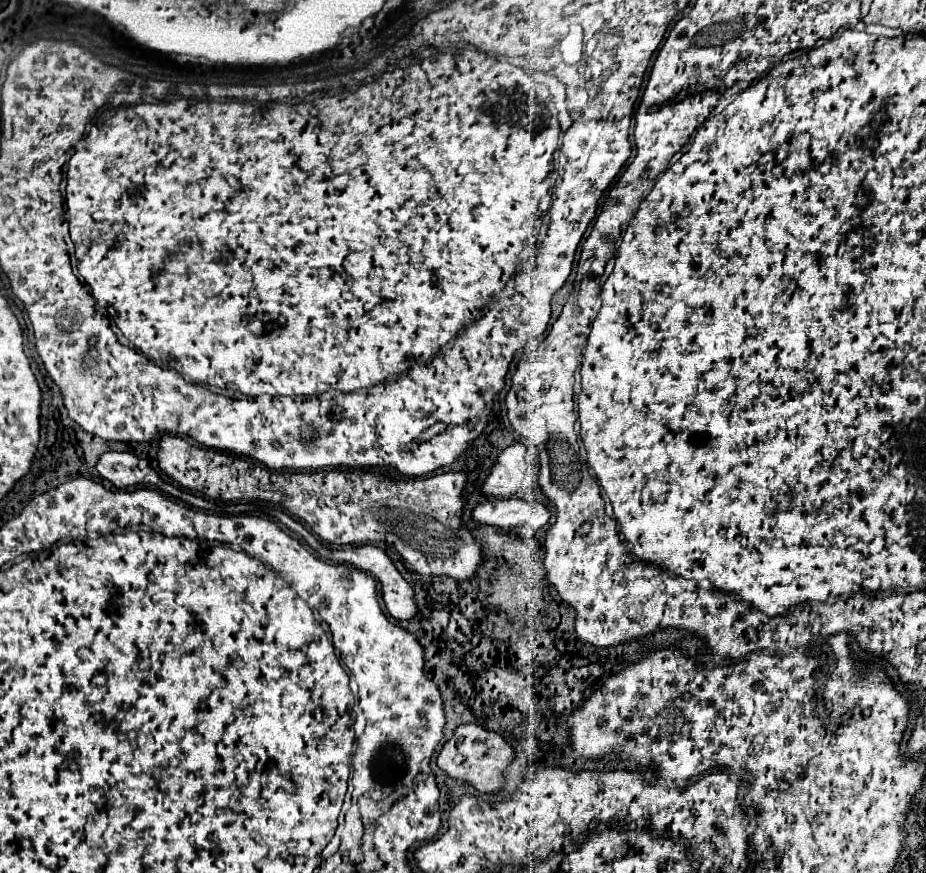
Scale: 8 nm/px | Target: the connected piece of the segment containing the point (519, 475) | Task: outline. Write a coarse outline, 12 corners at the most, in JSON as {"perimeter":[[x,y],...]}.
{"perimeter":[[516,442],[500,452],[486,496],[514,496],[526,470],[526,448]]}

